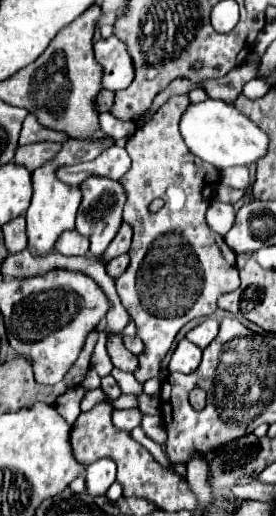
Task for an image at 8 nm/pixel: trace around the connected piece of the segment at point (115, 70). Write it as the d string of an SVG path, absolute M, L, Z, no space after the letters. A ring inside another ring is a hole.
M116 35L100 39L94 45L94 53L98 63L104 67L104 89L122 91L134 81L134 61L128 53L126 43L120 41Z

